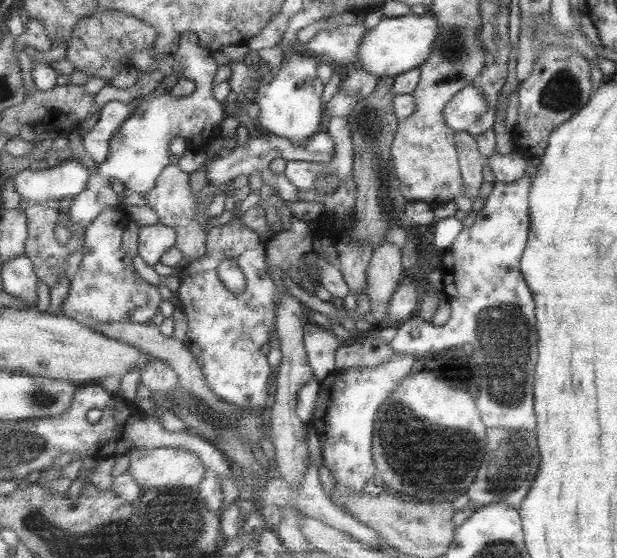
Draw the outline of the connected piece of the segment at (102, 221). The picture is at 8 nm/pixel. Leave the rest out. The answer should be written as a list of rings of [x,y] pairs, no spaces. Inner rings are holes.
[[[109,205],[90,224],[82,261],[70,276],[68,296],[58,312],[61,316],[95,330],[95,326],[105,326],[111,322],[150,324],[161,313],[162,292],[157,285],[149,284],[139,276],[133,266],[133,257],[123,248],[123,234],[130,221],[122,205]]]

